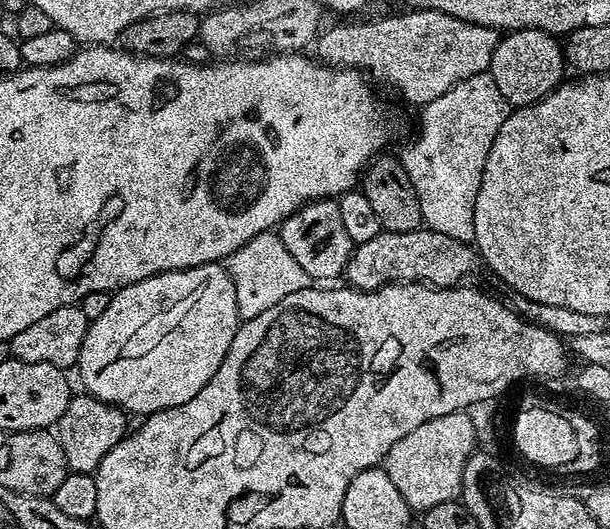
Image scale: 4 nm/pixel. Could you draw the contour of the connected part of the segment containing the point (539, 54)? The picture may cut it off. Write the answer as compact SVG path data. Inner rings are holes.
M516 29L507 32L492 51L489 74L507 106L521 107L536 103L563 84L564 49L557 36L539 29Z

